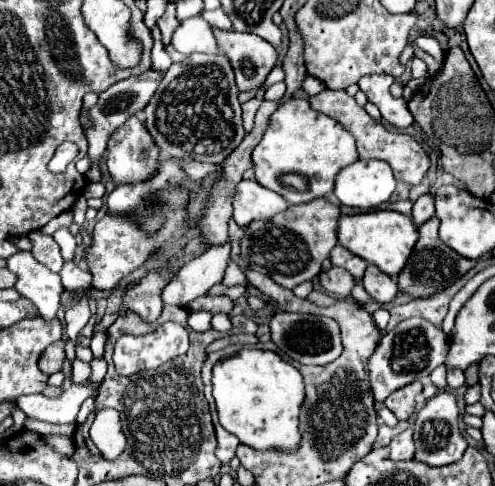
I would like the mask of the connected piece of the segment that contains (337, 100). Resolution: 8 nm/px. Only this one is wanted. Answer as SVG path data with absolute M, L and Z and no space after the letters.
M323 89L319 95L311 97L309 101L315 111L329 115L331 119L335 119L339 125L343 125L343 129L347 129L355 137L359 159L385 159L391 165L397 181L405 181L409 185L421 183L421 179L425 177L425 173L429 169L429 157L413 137L409 137L405 133L397 133L397 131L387 131L379 123L379 119L373 119L363 107L357 105L355 97L347 95L345 91Z

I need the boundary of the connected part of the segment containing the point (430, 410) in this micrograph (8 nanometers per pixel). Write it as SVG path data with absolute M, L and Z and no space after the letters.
M441 391L435 397L431 397L417 413L415 419L415 459L423 461L433 467L441 465L451 465L459 461L467 449L467 441L459 431L459 409L457 409L457 399L449 391Z

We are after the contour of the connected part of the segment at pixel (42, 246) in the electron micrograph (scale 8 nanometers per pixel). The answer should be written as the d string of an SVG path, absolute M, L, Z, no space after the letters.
M33 231L29 235L29 239L33 241L33 249L31 249L33 257L37 261L41 261L43 265L47 265L51 271L59 273L63 267L63 259L61 259L61 251L59 251L59 245L55 243L55 239L41 235L39 231Z

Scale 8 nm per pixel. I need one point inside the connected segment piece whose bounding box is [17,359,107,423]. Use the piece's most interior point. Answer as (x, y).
(63, 409)

